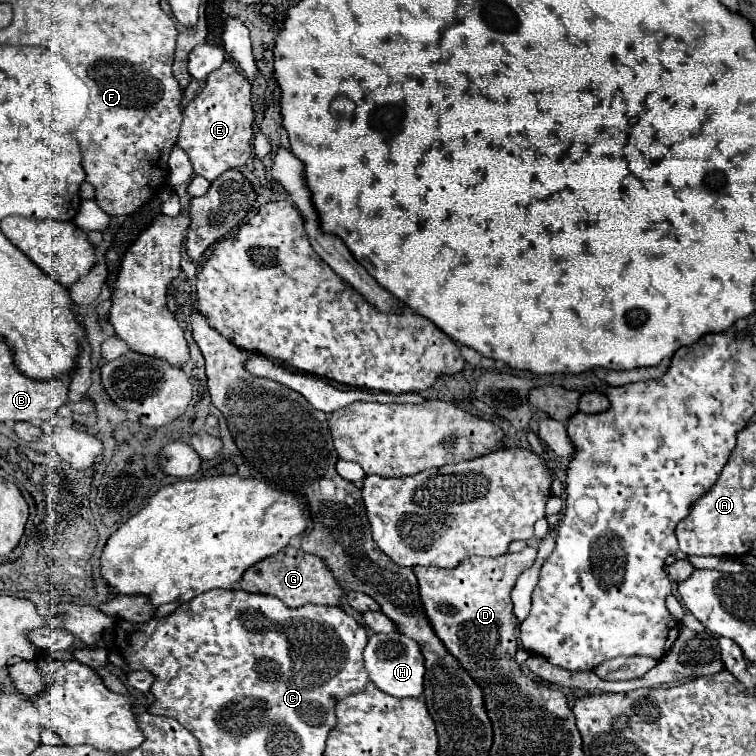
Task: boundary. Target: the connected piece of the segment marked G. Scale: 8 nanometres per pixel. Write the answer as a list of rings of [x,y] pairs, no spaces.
[[[290,545],[286,549],[282,549],[282,551],[278,551],[274,557],[266,557],[266,559],[258,561],[258,565],[252,565],[244,573],[244,577],[240,581],[240,589],[248,591],[248,593],[274,595],[292,609],[302,607],[306,603],[340,607],[342,605],[340,599],[344,595],[342,587],[338,585],[332,571],[322,561],[322,557],[312,555],[312,553],[304,553],[302,549],[294,549]]]

